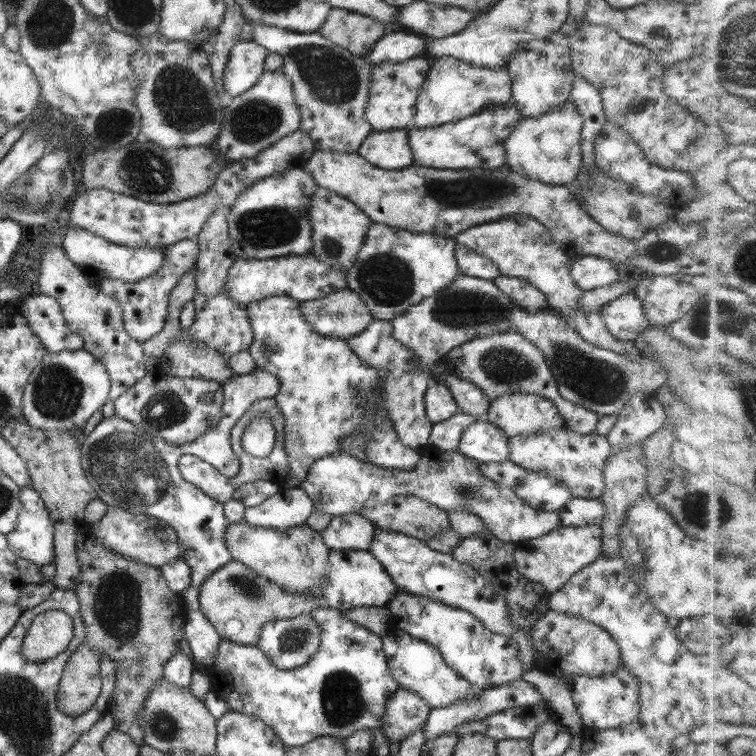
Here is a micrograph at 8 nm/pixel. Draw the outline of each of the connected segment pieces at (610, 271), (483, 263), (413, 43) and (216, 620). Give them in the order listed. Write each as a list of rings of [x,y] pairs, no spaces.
[[[588,255],[571,266],[571,275],[580,288],[590,291],[618,281],[617,269],[618,266],[612,261]]]
[[[455,243],[455,257],[462,275],[490,281],[500,275],[499,268],[489,258],[474,252],[462,243]]]
[[[399,31],[387,32],[365,59],[371,66],[382,62],[400,64],[400,62],[423,56],[428,42],[429,39],[423,35]]]
[[[231,561],[208,575],[199,589],[199,604],[222,639],[241,645],[256,645],[263,624],[271,620],[288,620],[320,608],[321,600],[286,593],[278,584],[256,575],[244,564]]]

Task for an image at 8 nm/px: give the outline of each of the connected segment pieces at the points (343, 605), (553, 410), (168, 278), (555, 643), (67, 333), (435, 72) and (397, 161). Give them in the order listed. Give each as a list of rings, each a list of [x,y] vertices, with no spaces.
[[[331,551],[328,560],[327,578],[322,584],[322,596],[328,601],[328,607],[337,611],[346,611],[356,608],[385,607],[398,590],[394,581],[390,578],[382,564],[376,561],[376,557],[369,551]]]
[[[516,390],[490,403],[486,420],[501,428],[509,438],[566,427],[558,407],[550,399]]]
[[[184,239],[165,247],[163,250],[163,263],[157,271],[150,276],[142,277],[137,281],[120,279],[103,279],[100,290],[105,295],[114,297],[123,310],[124,328],[128,334],[139,343],[145,343],[166,326],[169,312],[169,298],[174,287],[183,279],[187,272],[191,272],[193,264],[199,256],[198,240]]]
[[[548,611],[530,627],[531,645],[541,652],[546,668],[551,667],[561,675],[600,677],[614,673],[623,664],[616,641],[603,628],[577,616]]]
[[[38,293],[26,297],[19,313],[26,318],[30,329],[44,343],[48,353],[83,348],[83,339],[66,327],[59,302],[51,296]]]
[[[450,56],[433,60],[430,66],[426,81],[418,93],[416,115],[412,123],[414,128],[432,128],[457,122],[484,110],[504,106],[512,98],[512,82],[506,68],[476,67]]]
[[[407,129],[371,131],[357,153],[372,166],[393,171],[413,164]]]

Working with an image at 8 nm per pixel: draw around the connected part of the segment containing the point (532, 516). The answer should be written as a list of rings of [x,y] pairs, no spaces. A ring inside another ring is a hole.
[[[427,443],[419,450],[421,459],[419,463],[408,471],[400,469],[390,469],[376,467],[370,462],[362,462],[349,454],[336,452],[328,456],[323,456],[315,460],[309,467],[303,481],[299,482],[298,488],[301,488],[314,503],[314,509],[325,512],[330,516],[344,516],[346,514],[359,514],[365,508],[371,509],[378,504],[386,504],[397,496],[416,496],[443,511],[453,508],[465,508],[468,512],[477,514],[483,521],[486,529],[494,534],[496,538],[508,543],[518,543],[524,540],[532,540],[546,536],[552,529],[561,527],[559,511],[544,512],[543,510],[532,508],[525,502],[522,502],[516,493],[502,484],[498,484],[489,478],[486,478],[477,466],[458,451],[444,452],[436,446]]]

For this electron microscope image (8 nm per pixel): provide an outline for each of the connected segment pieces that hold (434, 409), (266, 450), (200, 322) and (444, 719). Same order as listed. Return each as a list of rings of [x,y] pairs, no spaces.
[[[433,381],[425,394],[425,411],[433,424],[447,421],[460,412],[448,387]]]
[[[260,413],[250,419],[242,433],[241,444],[244,452],[250,457],[265,458],[274,448],[276,430],[272,425],[272,419]]]
[[[225,286],[219,290],[216,296],[208,298],[199,292],[193,298],[195,304],[195,323],[186,328],[185,332],[195,340],[203,342],[205,346],[221,352],[225,356],[236,354],[240,351],[247,351],[253,339],[252,325],[247,315],[246,305],[238,304],[227,296]]]
[[[524,679],[517,680],[516,682],[509,682],[504,686],[488,687],[480,690],[479,696],[475,696],[473,700],[463,700],[456,702],[452,706],[446,708],[432,708],[426,722],[423,726],[425,740],[432,740],[442,735],[449,735],[452,729],[467,723],[468,721],[480,721],[491,714],[520,706],[536,707],[539,704],[548,702],[544,700],[543,694],[529,682]]]

